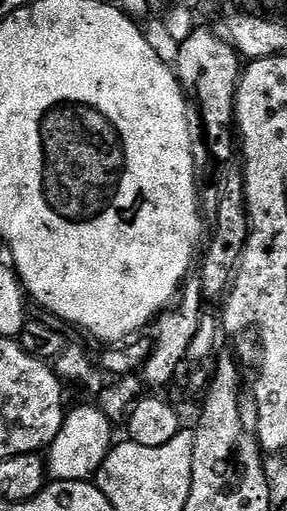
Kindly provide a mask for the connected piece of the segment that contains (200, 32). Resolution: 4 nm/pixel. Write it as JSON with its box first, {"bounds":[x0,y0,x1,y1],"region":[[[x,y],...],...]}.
{"bounds":[173,26,241,162],"region":[[[203,26],[196,27],[194,32],[189,34],[189,38],[185,38],[178,45],[179,53],[173,59],[173,67],[175,77],[179,79],[179,85],[183,87],[183,91],[190,103],[199,111],[199,120],[203,123],[203,140],[207,143],[207,152],[215,160],[223,160],[227,162],[232,159],[231,156],[237,152],[237,136],[233,131],[235,123],[235,91],[239,85],[239,77],[241,75],[241,57],[235,51],[235,47],[227,40],[223,39],[218,31],[210,32]]]}

